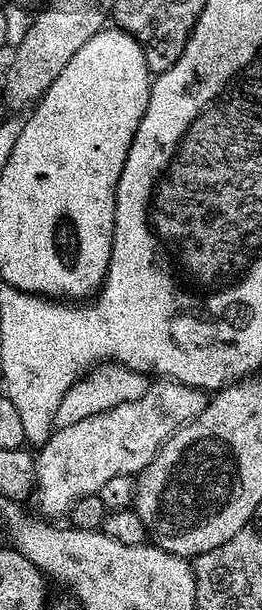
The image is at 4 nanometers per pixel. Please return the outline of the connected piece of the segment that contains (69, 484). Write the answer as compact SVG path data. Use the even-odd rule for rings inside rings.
M157 379L149 383L146 394L137 400L127 400L102 414L94 414L90 418L82 418L82 422L74 422L74 426L56 428L52 437L35 453L36 487L34 501L40 507L39 515L44 518L56 518L71 513L72 505L83 496L94 496L105 482L115 476L135 477L160 453L161 446L184 424L204 413L209 402L203 388L192 388L189 384L179 384L176 380Z

